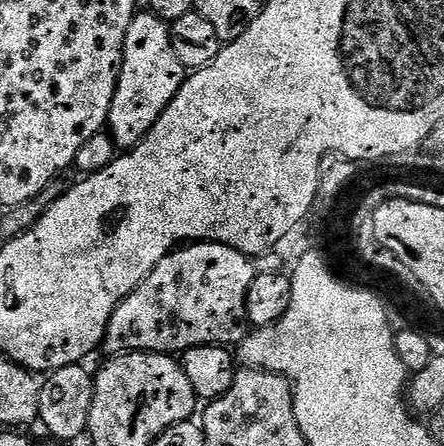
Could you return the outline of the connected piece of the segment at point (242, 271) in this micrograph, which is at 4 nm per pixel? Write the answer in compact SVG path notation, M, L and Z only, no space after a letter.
M189 243L174 249L157 264L151 275L147 275L147 279L143 279L143 283L139 283L139 287L135 287L135 291L131 291L131 295L122 299L119 307L115 307L115 315L111 315L111 323L107 323L104 352L109 355L142 351L180 355L200 345L240 345L247 332L247 291L258 275L253 265L254 262L244 253L226 245Z

